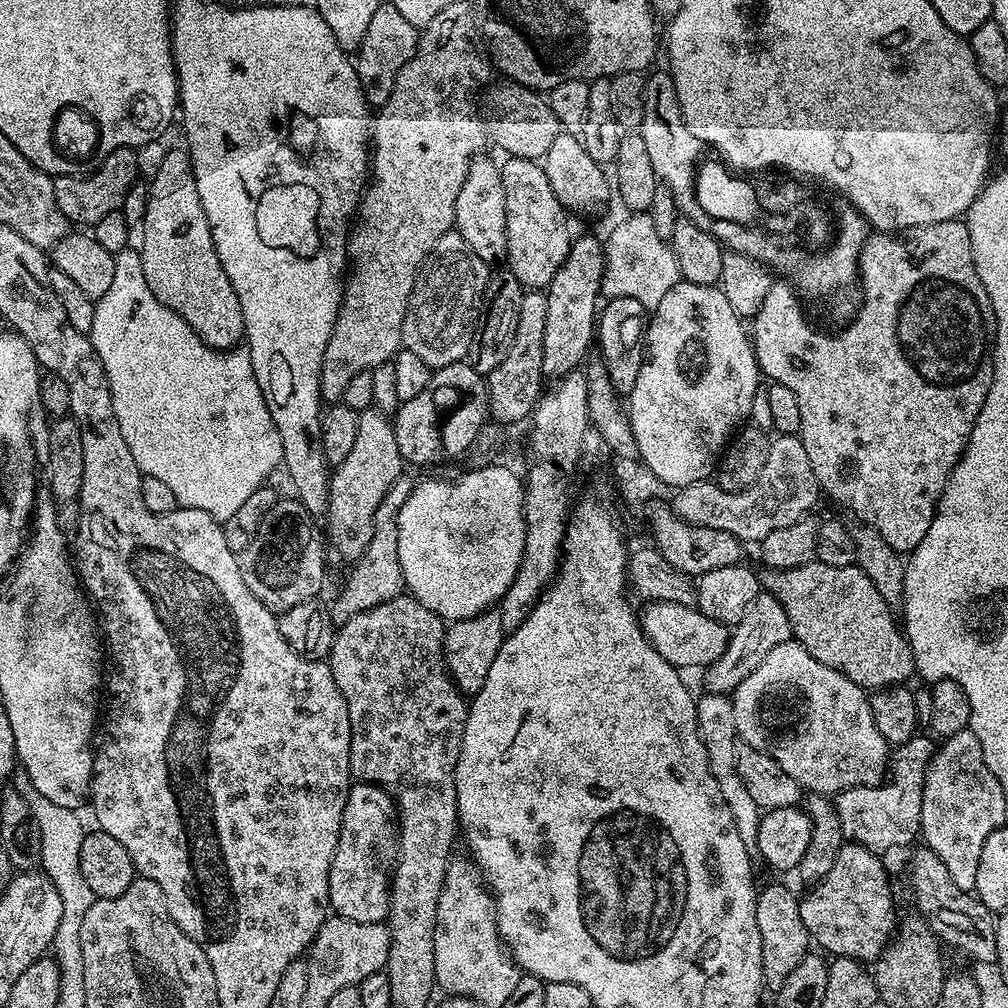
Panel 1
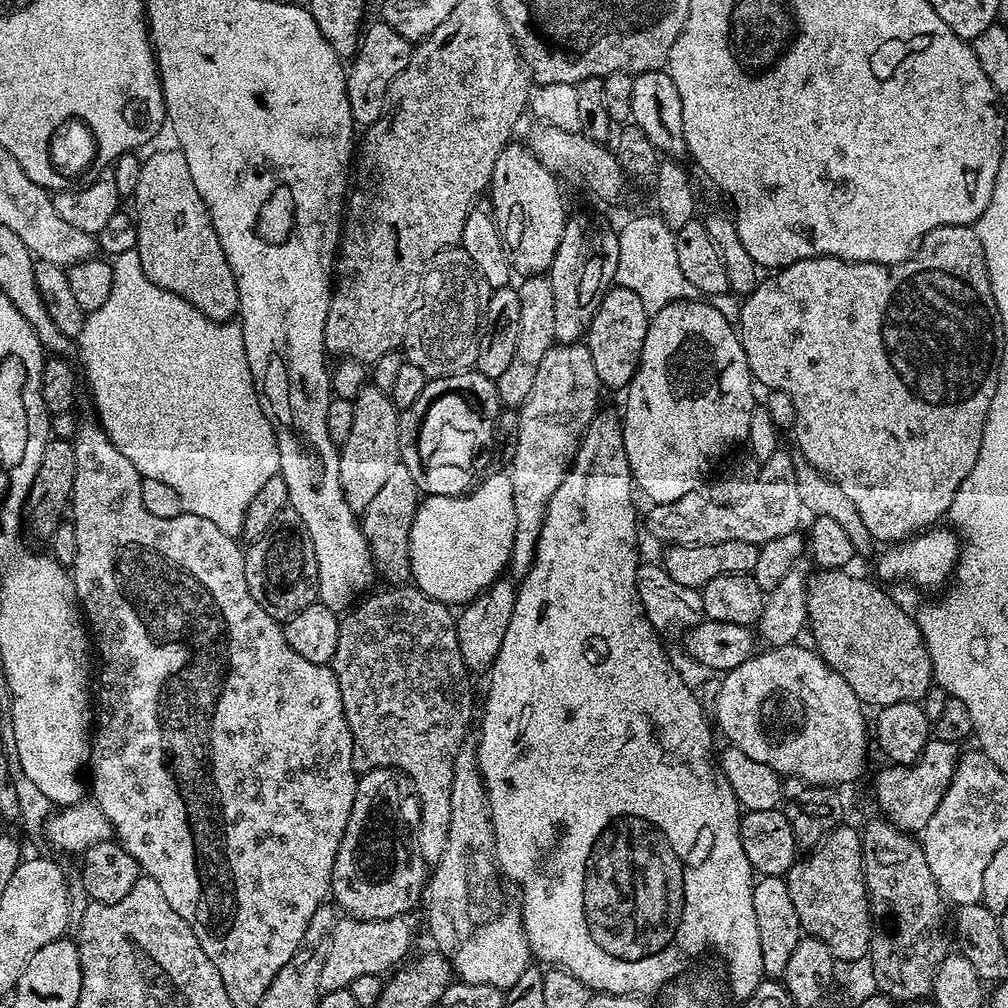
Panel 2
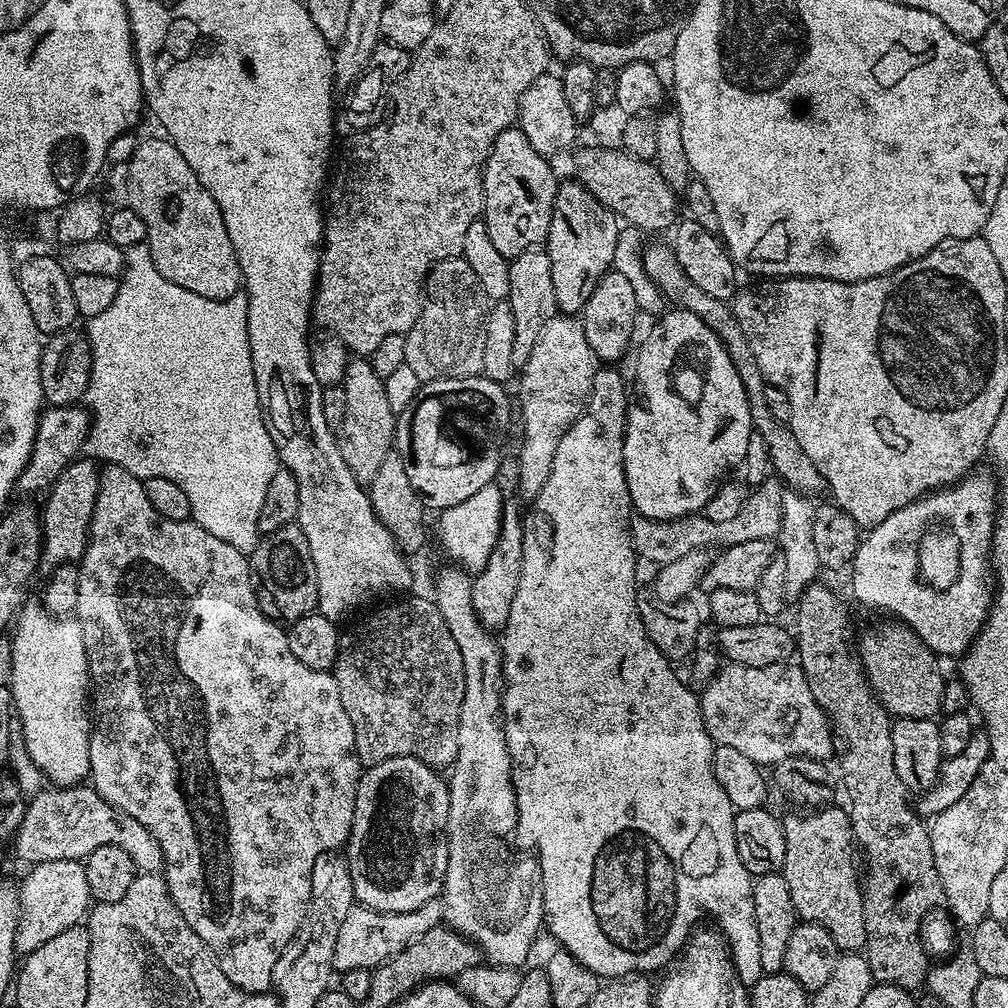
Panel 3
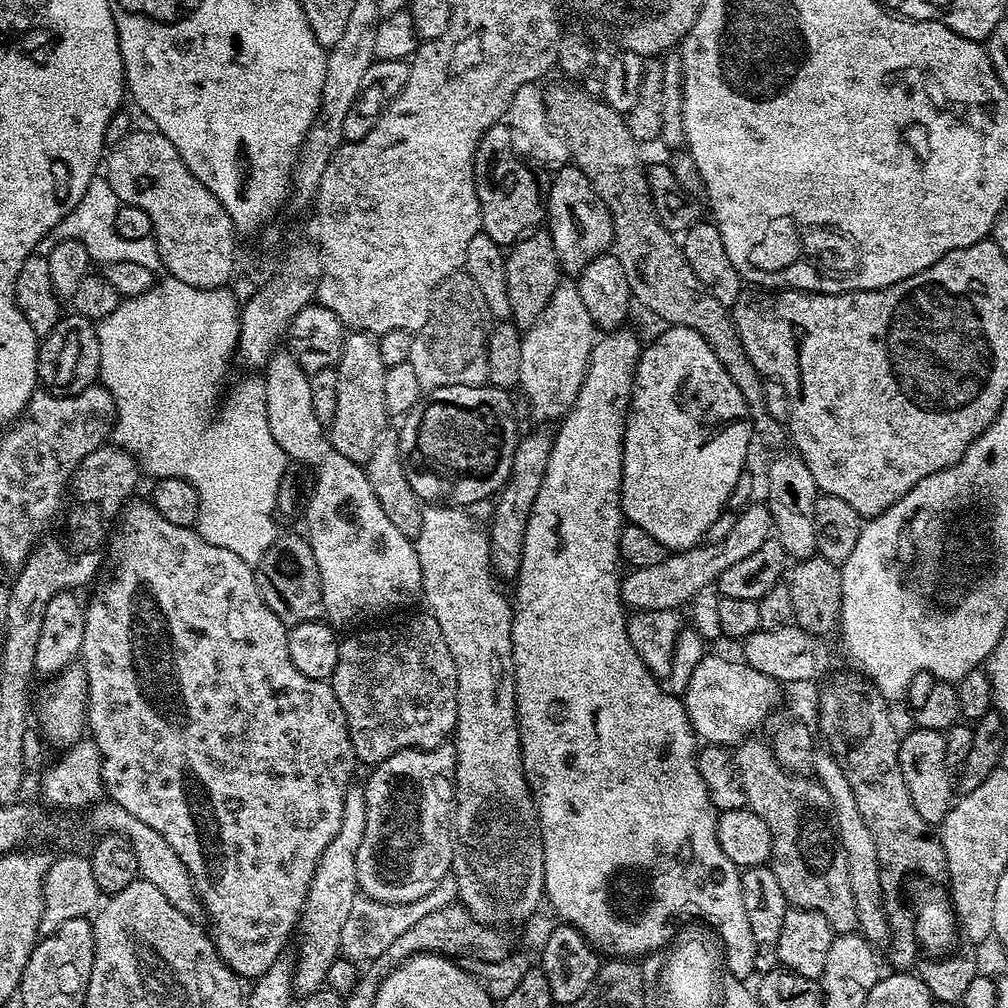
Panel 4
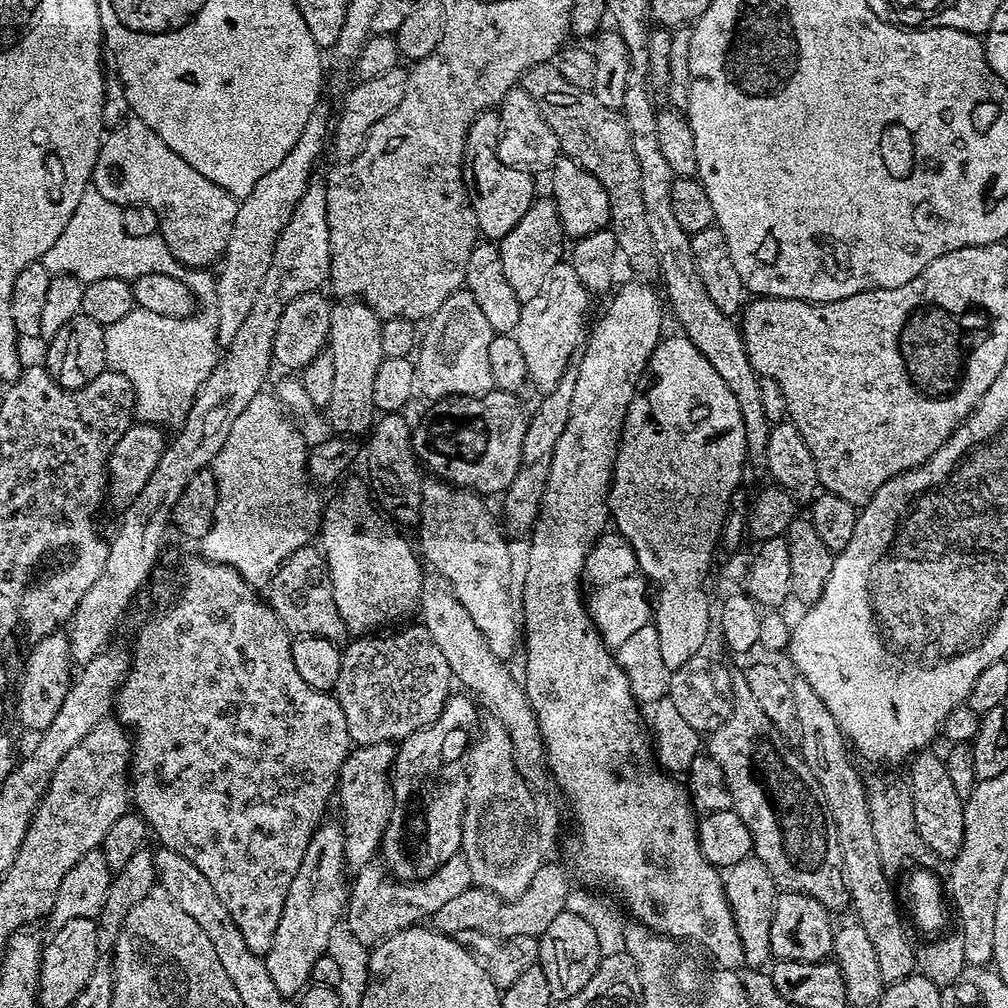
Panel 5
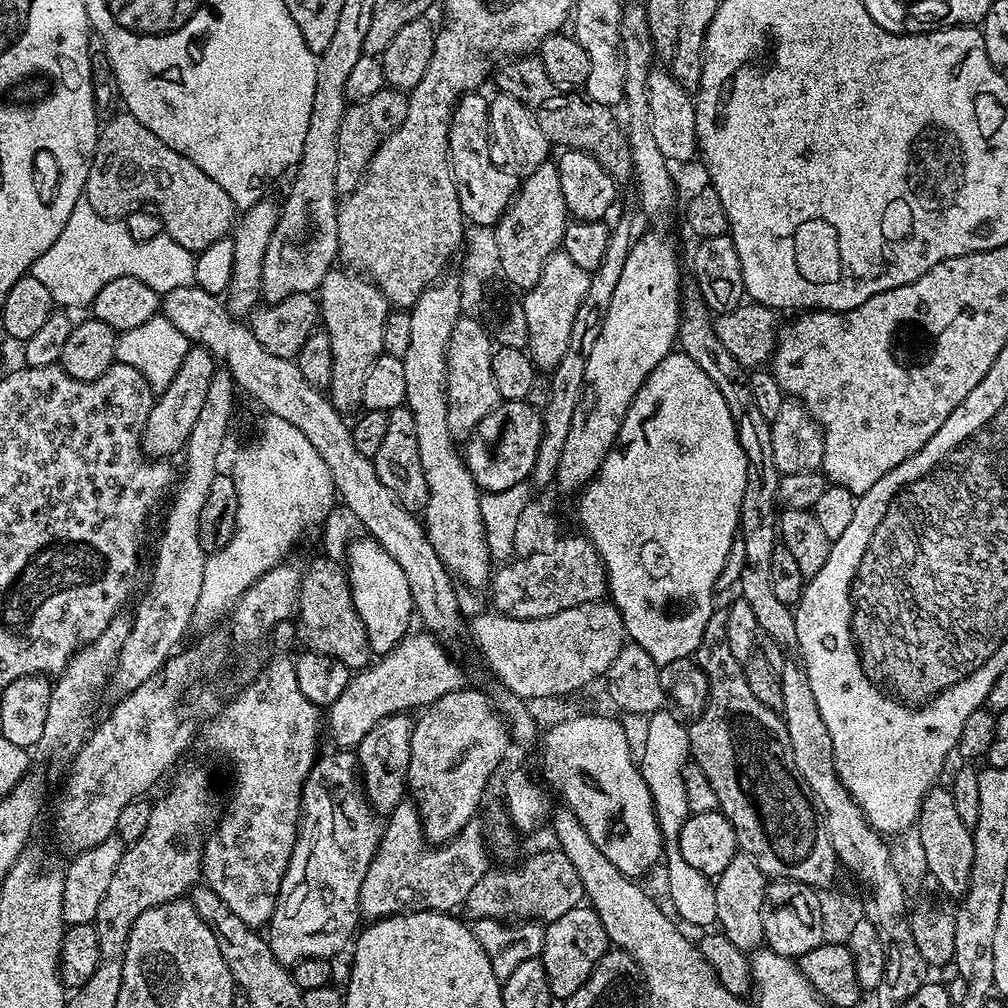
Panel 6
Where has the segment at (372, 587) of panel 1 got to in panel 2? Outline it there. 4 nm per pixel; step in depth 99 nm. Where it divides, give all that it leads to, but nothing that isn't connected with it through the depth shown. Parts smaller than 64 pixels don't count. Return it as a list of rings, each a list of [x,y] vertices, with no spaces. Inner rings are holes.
[[[401,462],[386,477],[386,482],[378,490],[378,495],[370,498],[370,506],[362,514],[364,537],[372,551],[374,568],[389,581],[392,586],[404,586],[411,581],[410,566],[410,526],[414,526],[414,514],[422,499],[421,489],[416,479]]]

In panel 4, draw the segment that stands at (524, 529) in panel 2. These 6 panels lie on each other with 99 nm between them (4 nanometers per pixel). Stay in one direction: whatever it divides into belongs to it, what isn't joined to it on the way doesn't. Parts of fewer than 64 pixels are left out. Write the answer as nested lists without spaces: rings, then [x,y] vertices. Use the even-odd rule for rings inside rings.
[[[575,283],[557,284],[546,310],[532,323],[522,336],[522,374],[520,375],[519,391],[524,391],[528,399],[531,415],[538,421],[563,420],[578,398],[578,390],[582,388],[584,375],[588,369],[588,359],[598,339],[596,323],[590,318],[590,310],[582,303],[582,294]]]

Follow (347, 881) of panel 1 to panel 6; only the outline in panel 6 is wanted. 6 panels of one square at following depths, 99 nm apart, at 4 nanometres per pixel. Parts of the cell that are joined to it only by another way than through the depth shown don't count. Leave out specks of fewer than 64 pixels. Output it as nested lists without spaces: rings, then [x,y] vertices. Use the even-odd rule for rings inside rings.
[[[471,686],[459,688],[456,692],[447,692],[442,698],[438,698],[433,704],[428,705],[419,713],[420,721],[417,719],[412,725],[412,737],[410,738],[410,766],[408,767],[408,786],[407,795],[410,797],[416,809],[420,812],[420,824],[424,827],[424,838],[433,845],[444,844],[452,840],[467,824],[473,823],[476,807],[480,804],[480,799],[484,796],[484,791],[488,788],[488,783],[492,780],[492,775],[500,768],[500,763],[504,760],[504,755],[508,752],[510,745],[510,729],[504,722],[503,716],[499,711],[483,696],[480,692],[475,692]]]

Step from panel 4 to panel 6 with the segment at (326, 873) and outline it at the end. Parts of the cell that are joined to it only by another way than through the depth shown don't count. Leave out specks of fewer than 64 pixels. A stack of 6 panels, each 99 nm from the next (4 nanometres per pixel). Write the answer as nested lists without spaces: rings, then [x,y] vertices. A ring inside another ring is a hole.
[[[404,714],[382,718],[354,749],[356,762],[362,773],[364,796],[378,814],[391,814],[406,798],[413,725],[413,721],[407,720],[408,718]]]

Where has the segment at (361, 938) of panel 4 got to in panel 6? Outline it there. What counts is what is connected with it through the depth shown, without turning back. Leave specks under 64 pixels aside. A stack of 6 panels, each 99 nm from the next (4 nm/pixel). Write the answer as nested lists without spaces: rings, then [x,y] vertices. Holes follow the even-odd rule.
[[[405,798],[397,808],[387,817],[384,833],[380,839],[380,844],[376,847],[376,853],[374,858],[370,862],[370,868],[366,870],[366,876],[362,878],[362,890],[360,891],[360,914],[365,921],[371,922],[374,920],[384,920],[387,916],[401,916],[404,912],[447,912],[451,913],[452,908],[459,909],[464,903],[466,894],[470,894],[470,889],[475,886],[478,882],[478,878],[482,878],[482,874],[486,874],[490,871],[490,853],[488,851],[488,845],[486,843],[485,833],[482,831],[481,825],[473,822],[467,824],[466,827],[458,833],[457,836],[453,837],[452,840],[446,841],[444,844],[438,844],[430,846],[429,841],[424,838],[424,827],[420,824],[420,812],[416,809],[416,805],[412,803],[411,799]]]

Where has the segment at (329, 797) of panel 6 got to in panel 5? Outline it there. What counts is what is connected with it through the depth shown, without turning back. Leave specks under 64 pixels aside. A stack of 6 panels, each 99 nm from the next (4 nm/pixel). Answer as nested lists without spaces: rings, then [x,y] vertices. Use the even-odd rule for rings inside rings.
[[[321,823],[310,838],[310,846],[306,846],[306,854],[302,854],[302,866],[298,866],[298,874],[288,887],[274,940],[263,957],[270,982],[285,998],[299,997],[304,991],[311,981],[314,962],[329,951],[332,931],[346,912],[349,885],[346,880],[344,884],[344,832],[339,823],[328,823]]]

